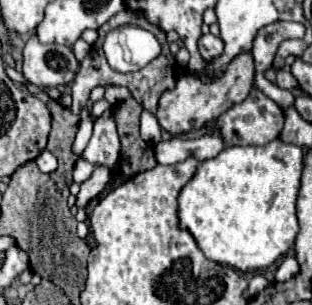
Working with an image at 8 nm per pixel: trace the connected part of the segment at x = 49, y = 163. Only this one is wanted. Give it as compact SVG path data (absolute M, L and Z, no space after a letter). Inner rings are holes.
M47 149L35 159L35 163L37 163L37 167L39 167L43 173L51 173L51 171L57 169L57 159L55 159Z

